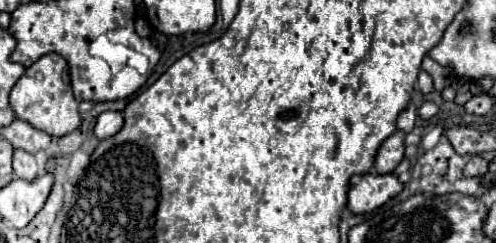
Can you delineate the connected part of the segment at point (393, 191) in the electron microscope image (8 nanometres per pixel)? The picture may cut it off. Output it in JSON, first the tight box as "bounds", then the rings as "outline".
{"bounds":[348,173,404,215],"outline":[[[392,173],[354,175],[350,179],[350,189],[348,189],[348,209],[354,215],[370,213],[382,207],[388,199],[396,197],[402,191],[402,187],[404,185]]]}

